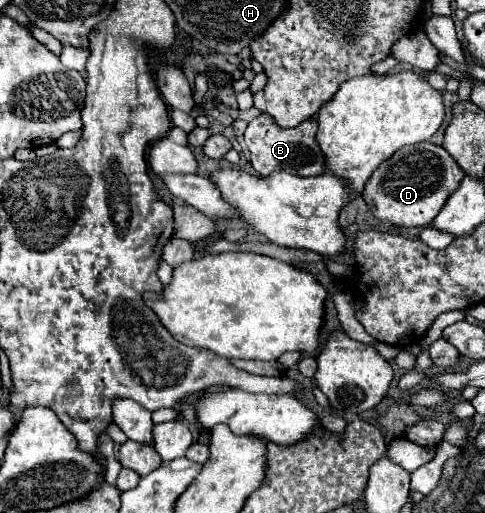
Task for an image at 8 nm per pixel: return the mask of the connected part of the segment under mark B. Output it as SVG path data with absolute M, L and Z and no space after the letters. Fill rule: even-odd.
M260 113L248 123L248 129L244 133L244 141L250 151L250 163L252 167L266 177L274 171L286 171L292 175L320 175L326 169L326 157L322 149L316 143L316 129L318 121L308 119L292 129L282 129L276 125L276 121L268 113Z

